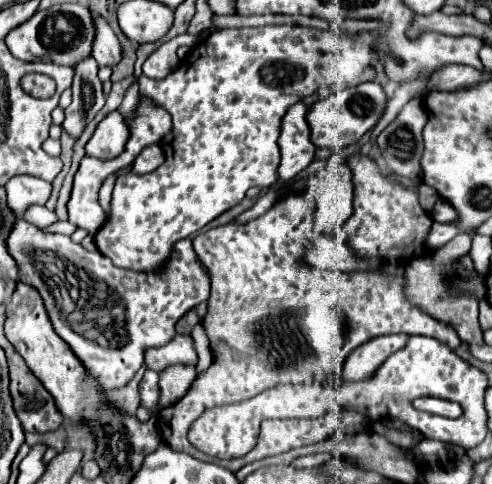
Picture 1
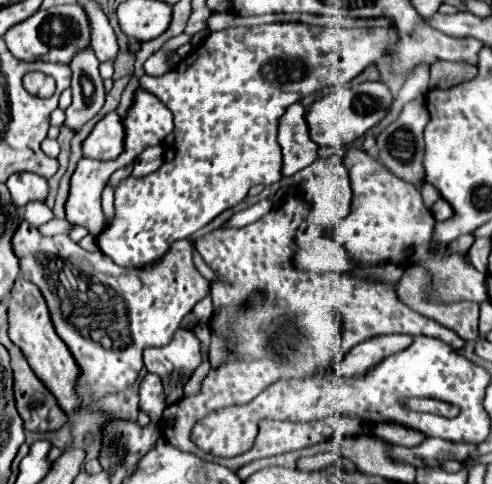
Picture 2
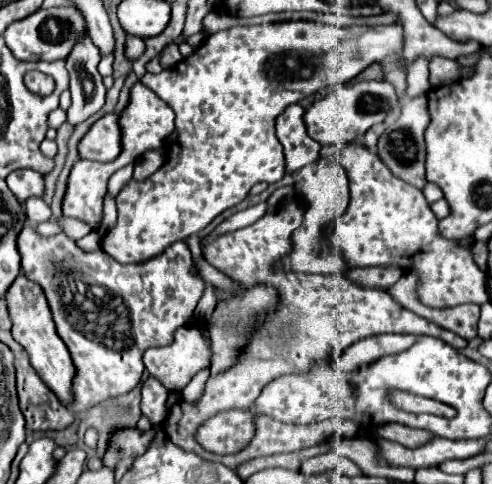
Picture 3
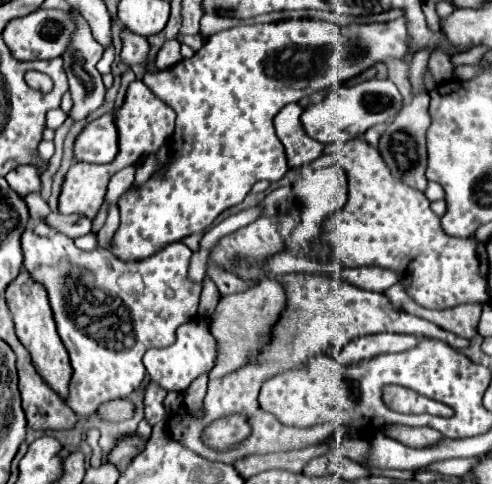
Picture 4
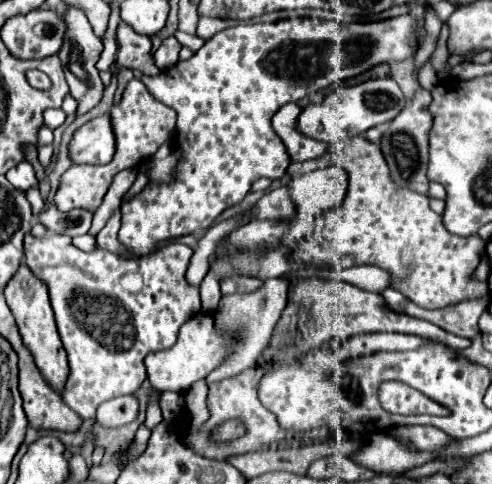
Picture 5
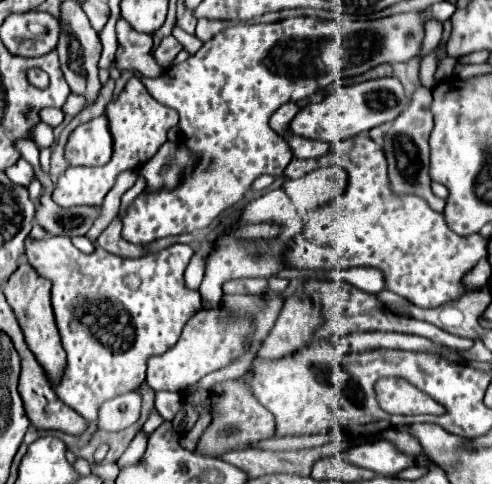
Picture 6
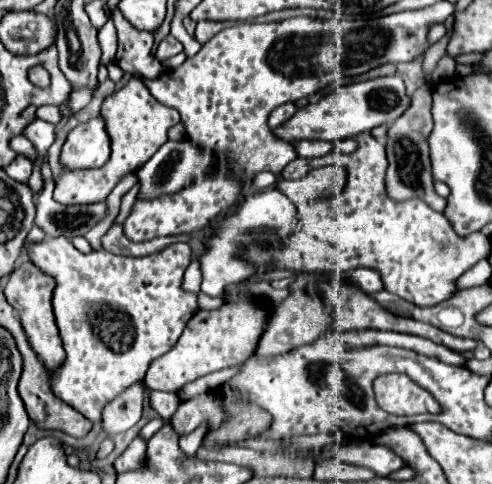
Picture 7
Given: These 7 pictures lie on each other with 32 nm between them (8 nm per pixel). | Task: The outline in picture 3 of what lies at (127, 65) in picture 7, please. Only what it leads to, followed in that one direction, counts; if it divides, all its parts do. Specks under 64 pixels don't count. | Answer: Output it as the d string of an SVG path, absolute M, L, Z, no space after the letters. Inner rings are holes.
M126 36L126 48L124 48L124 56L126 56L130 62L138 60L138 58L144 54L144 48L146 48L144 40L140 40L138 36Z

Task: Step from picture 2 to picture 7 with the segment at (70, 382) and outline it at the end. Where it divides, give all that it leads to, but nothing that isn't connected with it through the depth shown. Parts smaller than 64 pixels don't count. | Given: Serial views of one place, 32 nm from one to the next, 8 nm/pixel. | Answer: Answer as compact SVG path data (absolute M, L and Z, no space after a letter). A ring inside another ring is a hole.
M30 260L22 262L10 276L4 294L10 302L10 306L14 310L18 310L20 314L20 322L26 330L28 342L34 348L34 352L40 356L40 360L44 362L44 366L52 372L52 368L56 368L58 364L62 364L64 360L64 348L62 348L62 340L58 336L58 328L56 328L56 320L54 320L54 312L52 312L52 292L56 288L56 280L52 280L52 276L48 276L46 272L40 272L40 268L36 268L36 264L32 264Z

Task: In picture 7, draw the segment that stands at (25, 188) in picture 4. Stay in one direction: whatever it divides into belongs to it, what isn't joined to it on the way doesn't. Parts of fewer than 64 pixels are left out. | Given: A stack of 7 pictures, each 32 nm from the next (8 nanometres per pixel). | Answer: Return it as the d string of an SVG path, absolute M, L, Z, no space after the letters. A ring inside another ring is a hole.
M18 154L18 158L6 168L6 174L18 182L28 182L32 174L32 160L24 154Z

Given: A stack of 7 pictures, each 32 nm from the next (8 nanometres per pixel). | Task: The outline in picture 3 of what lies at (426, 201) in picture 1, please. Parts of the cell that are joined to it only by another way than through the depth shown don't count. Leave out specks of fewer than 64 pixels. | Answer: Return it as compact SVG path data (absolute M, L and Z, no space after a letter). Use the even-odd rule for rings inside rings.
M427 182L423 194L430 205L444 197L441 189L431 182Z

